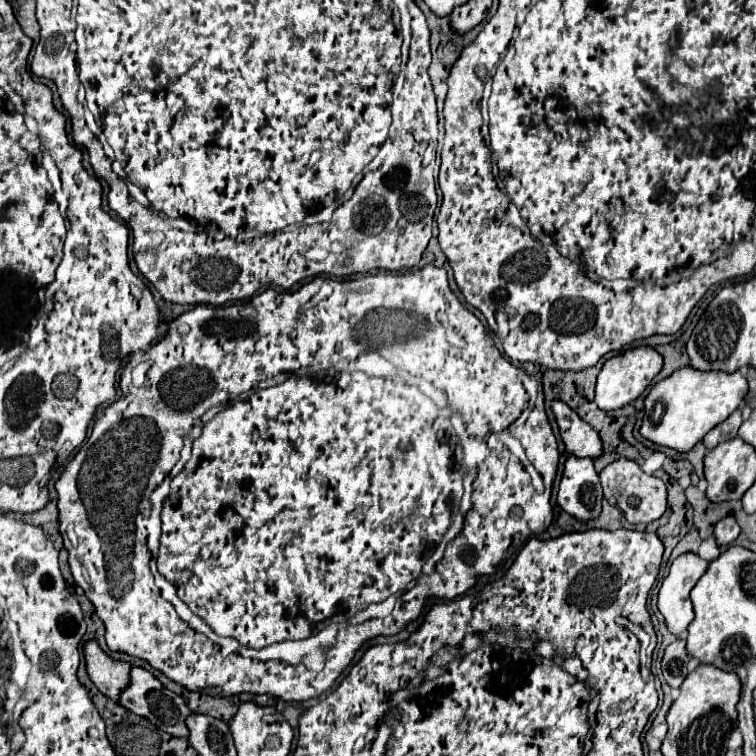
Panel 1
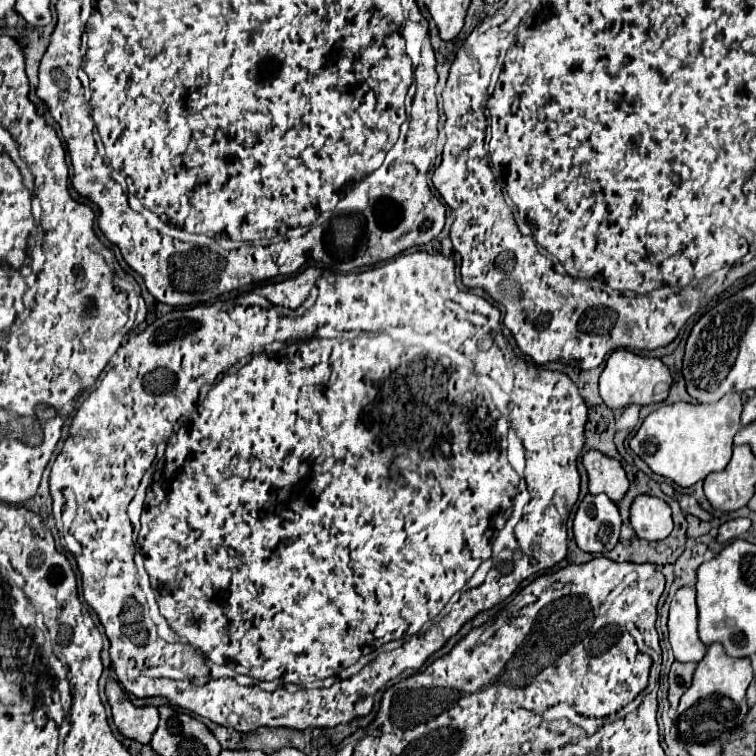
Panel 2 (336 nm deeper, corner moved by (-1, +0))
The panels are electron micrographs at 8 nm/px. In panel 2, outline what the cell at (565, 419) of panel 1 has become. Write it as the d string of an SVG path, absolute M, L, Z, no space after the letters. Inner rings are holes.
M588 452L582 462L590 478L590 494L606 494L614 504L618 504L630 488L620 462L602 452Z

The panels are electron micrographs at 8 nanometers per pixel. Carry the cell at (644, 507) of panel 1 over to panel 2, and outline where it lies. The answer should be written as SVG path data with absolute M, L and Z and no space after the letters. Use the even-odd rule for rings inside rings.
M638 496L630 508L630 524L638 538L648 542L664 540L672 532L670 506L654 496Z

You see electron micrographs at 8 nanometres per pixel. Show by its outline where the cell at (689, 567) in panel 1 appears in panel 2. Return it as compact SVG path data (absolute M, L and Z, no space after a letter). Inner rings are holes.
M684 586L676 592L674 602L670 602L668 632L670 646L678 662L700 662L706 654L706 646L698 638L698 608L696 608L696 590Z

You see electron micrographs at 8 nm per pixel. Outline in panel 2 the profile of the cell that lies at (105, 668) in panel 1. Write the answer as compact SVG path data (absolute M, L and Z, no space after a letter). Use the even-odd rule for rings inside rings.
M106 682L106 696L112 706L112 718L122 736L140 744L150 744L150 736L158 728L158 710L154 706L136 708L118 682Z

